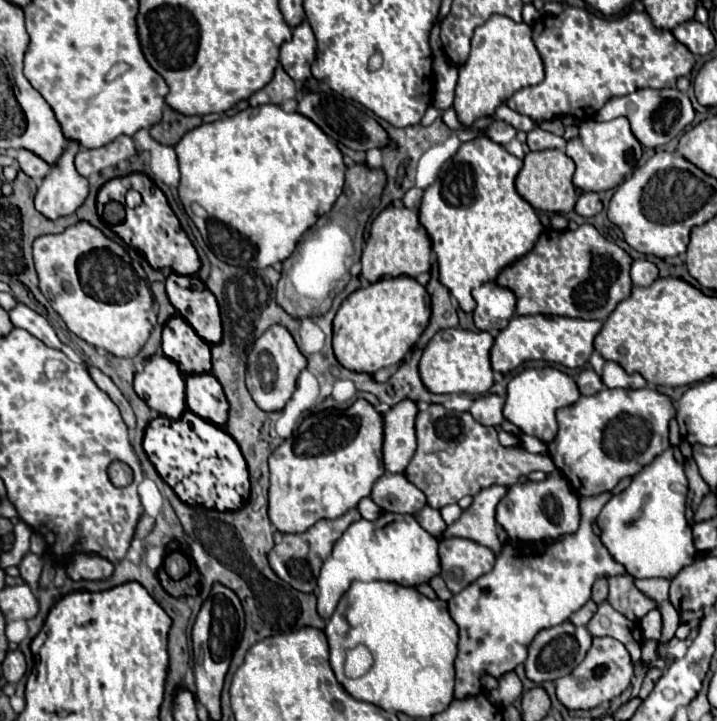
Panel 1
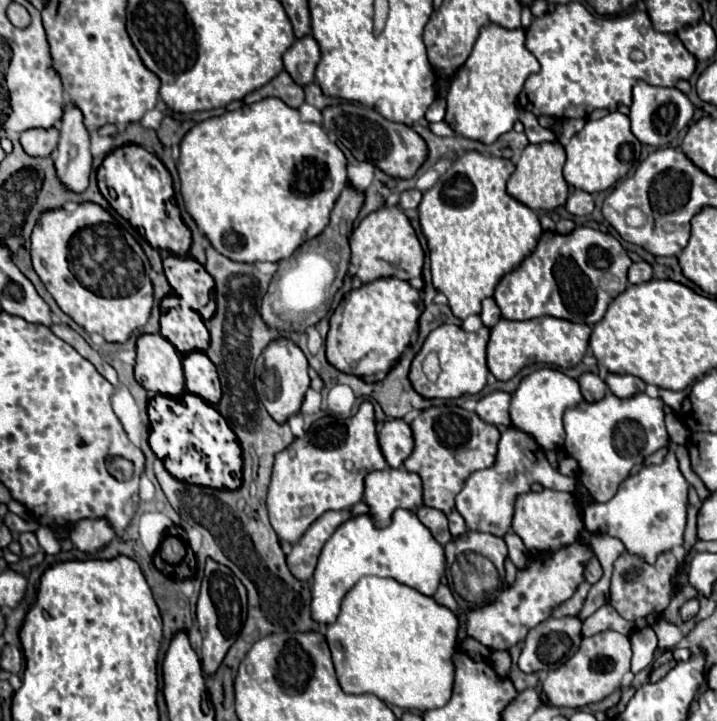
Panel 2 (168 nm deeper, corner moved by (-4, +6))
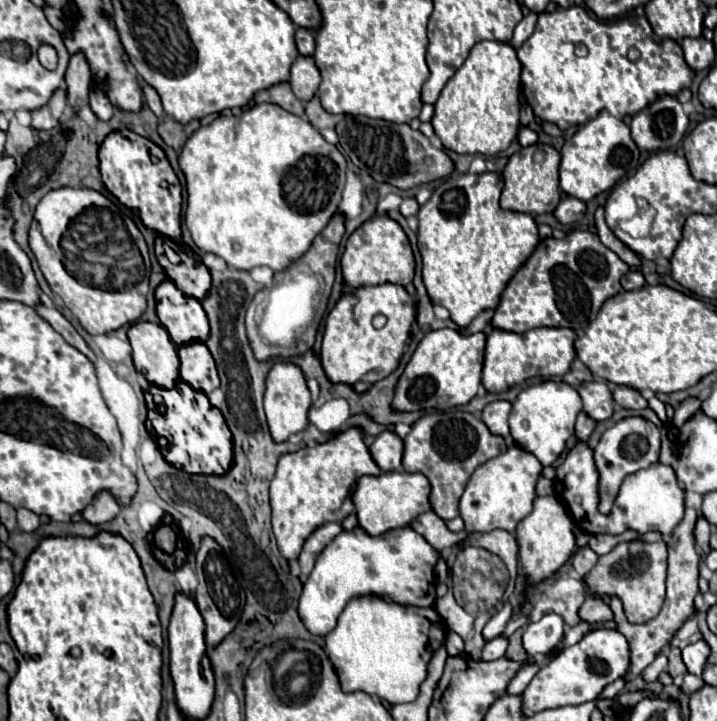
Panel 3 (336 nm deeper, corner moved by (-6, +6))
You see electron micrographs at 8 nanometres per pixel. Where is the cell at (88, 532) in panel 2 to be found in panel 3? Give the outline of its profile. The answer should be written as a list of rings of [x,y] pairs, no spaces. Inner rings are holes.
[[[98,491],[94,501],[86,505],[82,515],[90,523],[104,523],[104,521],[110,521],[118,511],[120,511],[120,505],[116,497],[110,491]]]

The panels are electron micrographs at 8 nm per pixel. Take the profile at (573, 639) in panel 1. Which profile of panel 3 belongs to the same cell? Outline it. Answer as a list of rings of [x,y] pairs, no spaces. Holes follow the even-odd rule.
[[[546,613],[540,621],[530,623],[524,631],[524,649],[528,655],[548,653],[554,649],[564,633],[562,617],[556,613]]]

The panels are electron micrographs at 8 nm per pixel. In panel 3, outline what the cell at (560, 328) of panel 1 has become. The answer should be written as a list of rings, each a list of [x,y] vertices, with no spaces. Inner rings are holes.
[[[538,327],[522,335],[494,329],[486,337],[482,385],[490,393],[500,393],[530,377],[560,377],[568,373],[570,363],[576,357],[574,339],[576,337],[570,329],[556,329],[556,327]]]

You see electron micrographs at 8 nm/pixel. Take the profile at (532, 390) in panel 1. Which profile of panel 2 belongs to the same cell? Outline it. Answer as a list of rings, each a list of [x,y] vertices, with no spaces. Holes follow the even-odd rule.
[[[538,369],[530,375],[526,375],[518,389],[512,395],[512,407],[510,407],[510,419],[514,427],[520,427],[520,431],[528,431],[540,447],[548,449],[560,449],[564,445],[564,425],[562,425],[562,415],[566,409],[576,407],[582,401],[580,385],[576,379],[564,375],[558,369]]]

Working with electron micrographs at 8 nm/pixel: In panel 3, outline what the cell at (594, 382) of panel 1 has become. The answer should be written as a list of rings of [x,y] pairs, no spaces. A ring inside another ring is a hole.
[[[604,381],[582,383],[578,387],[578,393],[582,397],[584,413],[588,413],[594,421],[606,421],[612,417],[614,401],[612,401],[612,393]]]

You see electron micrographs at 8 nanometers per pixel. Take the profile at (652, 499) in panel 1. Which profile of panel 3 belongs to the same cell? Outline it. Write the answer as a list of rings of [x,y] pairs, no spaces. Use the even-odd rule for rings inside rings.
[[[578,441],[568,451],[566,459],[556,467],[554,489],[566,501],[574,523],[590,535],[596,535],[596,533],[620,535],[626,529],[634,529],[638,533],[660,531],[664,539],[668,539],[674,527],[684,517],[684,491],[678,485],[674,469],[668,465],[652,463],[650,467],[628,475],[620,485],[620,491],[614,499],[610,515],[602,515],[598,511],[598,505],[600,505],[598,479],[600,475],[598,475],[598,469],[594,467],[594,451],[588,447],[586,441]]]

